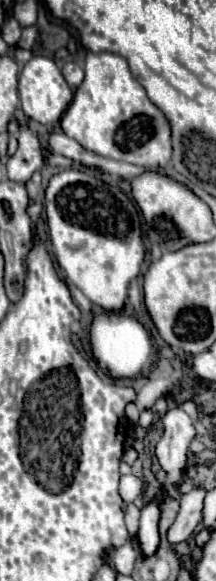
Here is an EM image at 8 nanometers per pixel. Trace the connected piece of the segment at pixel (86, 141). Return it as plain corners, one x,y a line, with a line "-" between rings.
86,54
84,80
76,88
60,126
66,136
78,140
82,148
98,156
138,164
144,168
164,168
170,164
170,124
166,116
148,100
146,90
132,76
128,62
118,54

